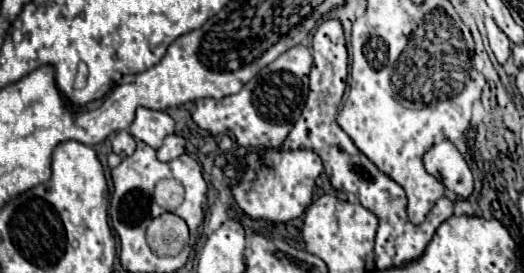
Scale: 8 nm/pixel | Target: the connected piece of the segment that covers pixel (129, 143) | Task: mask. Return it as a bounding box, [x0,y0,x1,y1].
[112,130,136,158]

